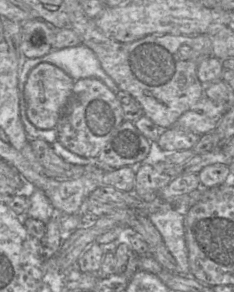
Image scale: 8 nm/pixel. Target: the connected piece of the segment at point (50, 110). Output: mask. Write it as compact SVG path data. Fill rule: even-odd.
M43 62L29 73L25 87L26 114L39 129L56 127L75 80L59 67Z

